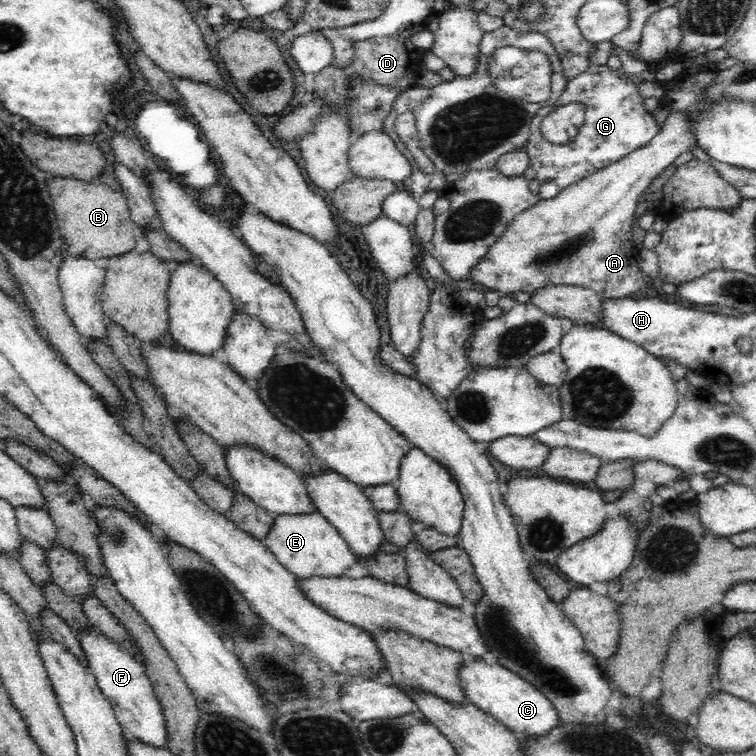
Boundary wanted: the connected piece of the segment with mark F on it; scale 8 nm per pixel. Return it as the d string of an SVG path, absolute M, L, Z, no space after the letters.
M89 629L78 631L78 638L90 661L90 671L95 676L104 697L112 704L118 723L130 740L144 745L165 749L168 745L166 718L152 680L147 676L146 667L136 662L119 644L112 642L100 632Z

